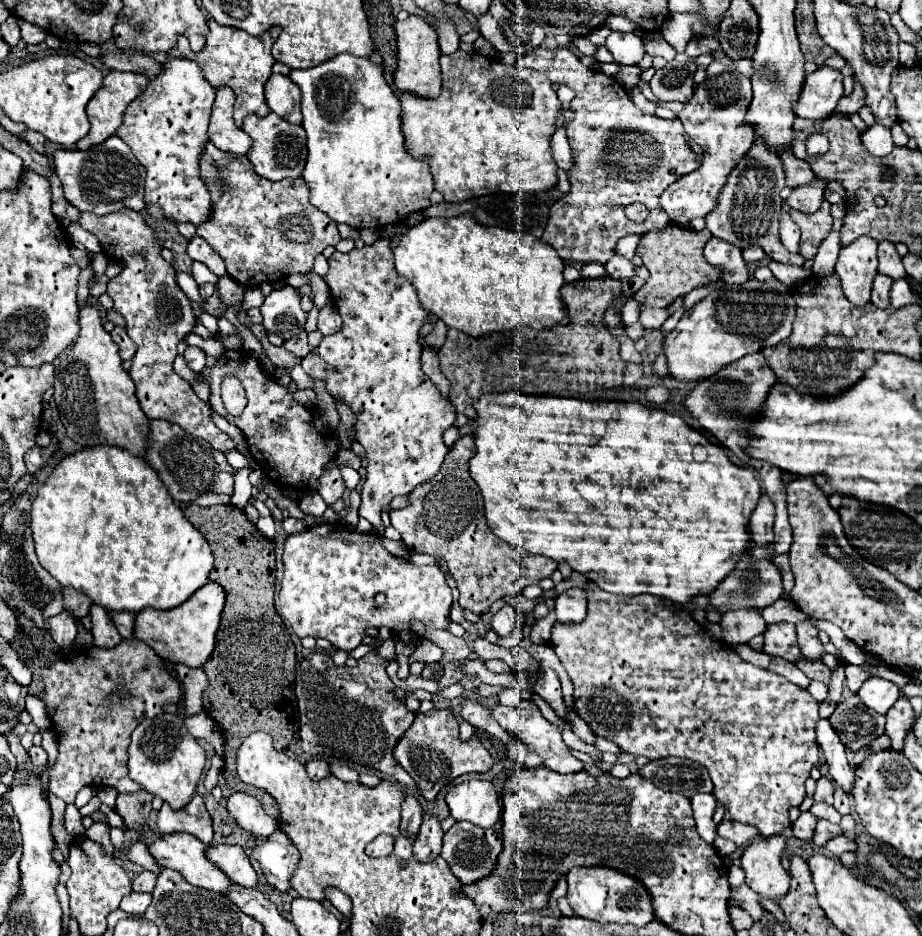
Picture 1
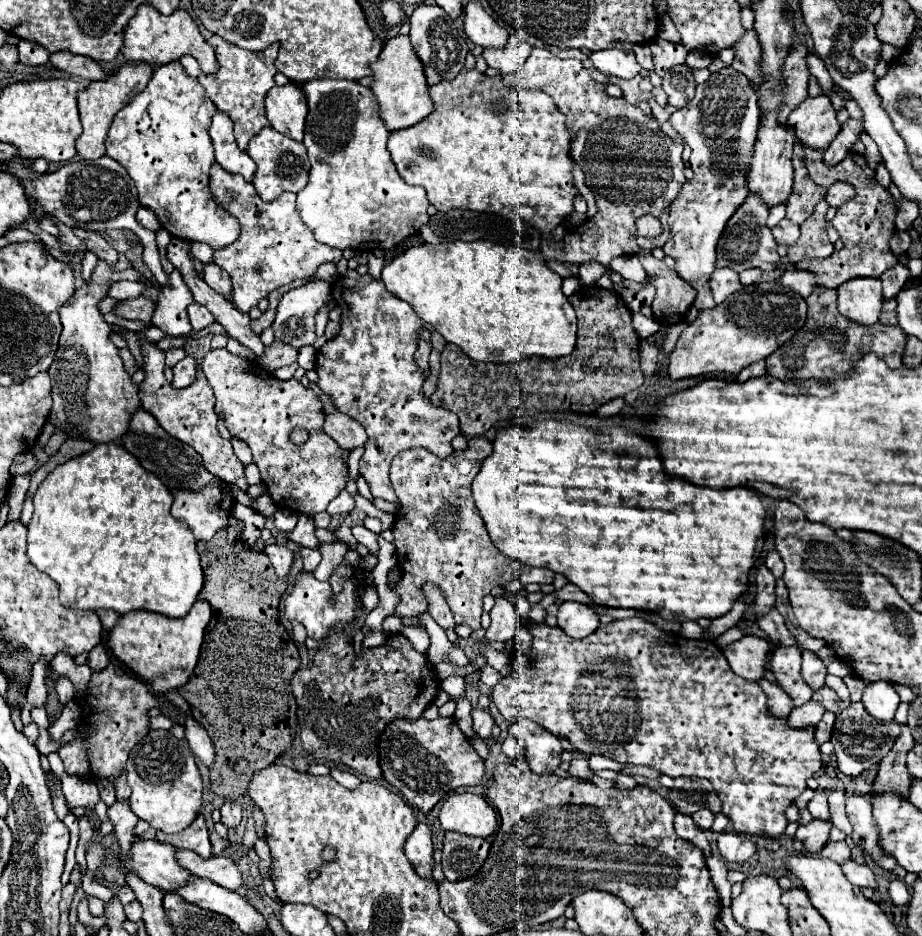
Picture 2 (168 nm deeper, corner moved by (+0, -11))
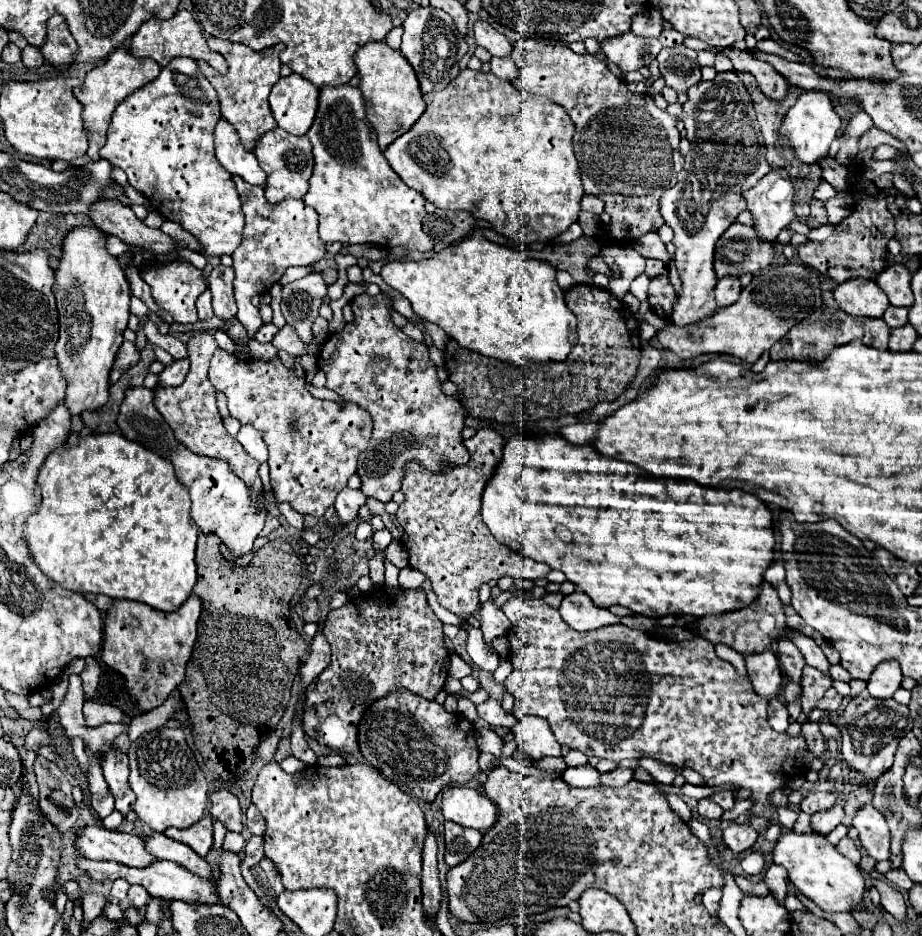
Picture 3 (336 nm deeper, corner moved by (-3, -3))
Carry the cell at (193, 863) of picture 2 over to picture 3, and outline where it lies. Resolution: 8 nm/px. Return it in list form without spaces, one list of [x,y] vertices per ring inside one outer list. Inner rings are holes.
[[[149,834],[145,836],[145,848],[149,854],[153,854],[159,860],[171,860],[177,862],[179,866],[187,868],[189,872],[201,876],[201,878],[213,878],[209,864],[205,862],[205,858],[197,856],[191,848],[187,848],[187,844],[179,844],[171,838],[167,838],[165,834]]]

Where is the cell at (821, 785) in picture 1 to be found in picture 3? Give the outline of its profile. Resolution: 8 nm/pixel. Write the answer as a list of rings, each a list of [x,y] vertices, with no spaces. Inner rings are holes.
[[[811,792],[807,798],[803,798],[803,802],[799,806],[803,812],[815,814],[815,812],[831,808],[835,802],[837,802],[837,796],[831,792]]]

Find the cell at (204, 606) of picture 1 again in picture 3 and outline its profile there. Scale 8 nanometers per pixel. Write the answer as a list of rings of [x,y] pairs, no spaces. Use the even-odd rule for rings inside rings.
[[[195,594],[175,612],[159,612],[131,600],[113,600],[111,608],[105,612],[101,662],[125,678],[127,696],[141,712],[161,706],[183,682],[185,666],[197,638],[199,616],[201,600]]]

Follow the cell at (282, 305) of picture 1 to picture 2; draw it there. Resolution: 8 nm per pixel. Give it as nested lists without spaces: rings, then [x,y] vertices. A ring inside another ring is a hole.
[[[314,280],[300,288],[288,290],[280,298],[276,320],[272,324],[276,338],[294,348],[312,344],[316,338],[314,314],[328,302],[330,302],[330,284],[324,280]]]

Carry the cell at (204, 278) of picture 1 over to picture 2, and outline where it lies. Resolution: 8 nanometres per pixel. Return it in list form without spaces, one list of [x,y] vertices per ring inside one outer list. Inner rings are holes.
[[[174,270],[170,274],[170,286],[160,290],[152,324],[170,336],[186,336],[190,332],[186,308],[192,302],[192,292],[188,292],[188,286],[184,284],[180,272]]]

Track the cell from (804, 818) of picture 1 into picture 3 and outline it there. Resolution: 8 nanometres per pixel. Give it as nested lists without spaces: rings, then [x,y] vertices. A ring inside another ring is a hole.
[[[835,804],[835,806],[833,806],[833,808],[829,808],[829,810],[823,810],[823,812],[813,814],[813,816],[811,816],[811,824],[813,824],[815,832],[819,832],[819,834],[827,836],[835,826],[839,826],[839,824],[841,824],[843,816],[845,816],[843,806]]]

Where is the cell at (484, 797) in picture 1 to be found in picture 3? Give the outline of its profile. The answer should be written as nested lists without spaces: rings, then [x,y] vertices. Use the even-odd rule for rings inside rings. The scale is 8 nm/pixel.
[[[453,786],[443,792],[441,812],[445,820],[481,832],[489,830],[497,818],[497,806],[487,796],[483,796],[473,788],[463,786]]]

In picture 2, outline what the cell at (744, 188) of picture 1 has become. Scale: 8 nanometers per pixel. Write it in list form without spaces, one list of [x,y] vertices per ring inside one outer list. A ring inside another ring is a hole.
[[[756,192],[748,194],[744,204],[728,220],[724,232],[718,240],[716,266],[728,266],[736,272],[742,272],[752,266],[758,266],[762,270],[774,270],[780,264],[780,256],[776,252],[778,244],[772,236],[772,230],[766,226],[766,218],[768,218],[768,206],[764,206],[764,202],[760,200],[760,196],[756,196]]]

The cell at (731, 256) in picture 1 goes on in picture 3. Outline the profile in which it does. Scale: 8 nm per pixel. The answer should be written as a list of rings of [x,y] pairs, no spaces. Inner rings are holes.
[[[723,278],[717,282],[715,286],[715,298],[717,298],[717,306],[725,308],[735,304],[735,300],[739,300],[739,292],[741,292],[741,284],[737,278]]]

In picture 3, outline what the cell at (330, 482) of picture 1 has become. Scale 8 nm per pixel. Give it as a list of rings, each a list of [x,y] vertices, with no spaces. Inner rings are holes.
[[[351,488],[341,490],[337,500],[335,500],[335,510],[339,514],[341,524],[355,522],[357,514],[359,514],[359,508],[365,506],[365,502],[367,502],[367,498],[361,490],[351,490]]]

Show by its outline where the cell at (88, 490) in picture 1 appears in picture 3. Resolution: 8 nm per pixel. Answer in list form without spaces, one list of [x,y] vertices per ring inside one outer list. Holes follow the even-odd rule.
[[[109,432],[109,434],[91,434],[91,436],[83,436],[79,440],[77,446],[67,448],[65,444],[59,446],[41,466],[37,484],[43,492],[43,500],[37,508],[37,512],[27,520],[25,524],[25,536],[27,536],[27,546],[31,556],[35,558],[35,562],[39,564],[39,568],[51,578],[55,580],[59,586],[73,590],[73,592],[93,592],[93,594],[105,594],[109,598],[125,598],[125,600],[133,600],[133,602],[141,602],[147,604],[155,610],[161,612],[173,612],[177,610],[191,594],[195,582],[197,582],[197,568],[195,568],[195,544],[197,544],[197,534],[199,528],[193,522],[193,518],[189,516],[189,492],[187,488],[183,488],[183,484],[177,480],[173,466],[167,458],[161,458],[159,454],[143,448],[141,444],[135,444],[133,440],[127,440],[123,434],[119,432]]]

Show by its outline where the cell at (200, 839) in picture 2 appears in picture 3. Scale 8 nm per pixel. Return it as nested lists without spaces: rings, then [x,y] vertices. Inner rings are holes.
[[[203,816],[197,824],[189,826],[187,830],[179,830],[179,828],[167,828],[165,836],[187,844],[189,848],[193,848],[201,858],[207,856],[207,852],[211,850],[213,844],[213,822],[209,816]]]

